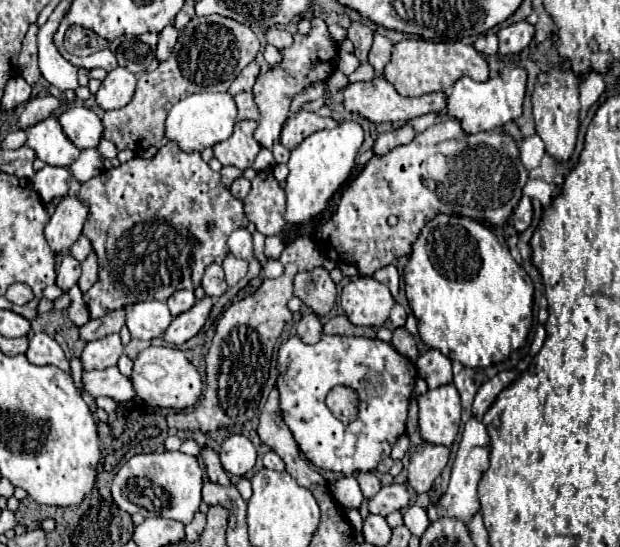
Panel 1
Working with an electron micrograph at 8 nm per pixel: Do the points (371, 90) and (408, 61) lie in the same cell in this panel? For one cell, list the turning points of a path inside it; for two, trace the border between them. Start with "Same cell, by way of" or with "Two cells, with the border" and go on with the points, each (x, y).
Two cells, with the border (383, 76), (394, 85), (396, 91), (400, 92), (400, 95), (406, 97), (421, 97), (422, 95), (435, 92), (447, 94)

